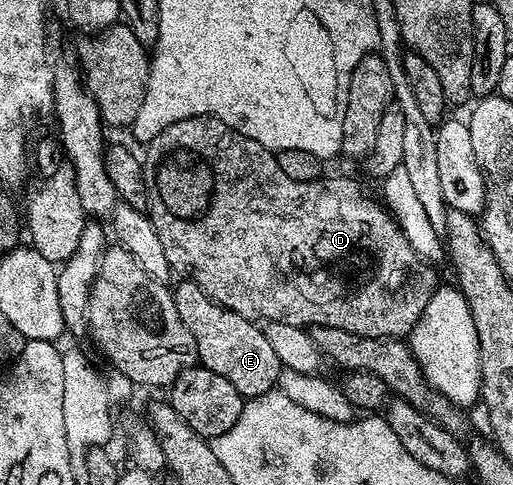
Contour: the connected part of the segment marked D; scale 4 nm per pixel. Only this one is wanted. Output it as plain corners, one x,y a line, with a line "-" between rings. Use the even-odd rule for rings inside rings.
193,116
190,120
180,120
163,130
154,138
143,152
145,169
145,189
147,202
144,211
153,223
155,234
159,234
159,242
163,242
163,254
167,254
167,262
174,273
185,272
188,279
195,281
217,304
231,309
235,314
246,316
257,322
278,320
296,328
308,329
310,326
335,326
339,330
347,330
351,334
359,334
363,338
405,338
412,332
415,322
423,314
431,295
425,289
429,276
425,272
409,272
417,264
418,253
410,248
405,233
392,219
385,217
385,212
369,196
361,193
361,188
353,180
345,176
329,176
311,182
295,182
279,170
276,155
264,148
259,142
239,134
223,121
213,116
-
373,280
382,280
389,288
373,288

